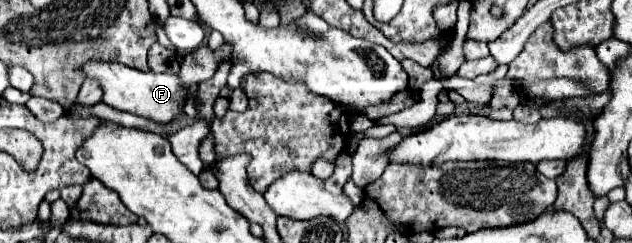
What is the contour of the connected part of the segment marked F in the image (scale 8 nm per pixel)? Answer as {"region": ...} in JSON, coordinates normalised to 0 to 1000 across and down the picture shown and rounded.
{"region":[[[138,255],[131,272],[131,296],[141,321],[150,321],[160,337],[163,362],[163,420],[172,428],[182,453],[207,461],[217,477],[226,477],[233,494],[242,494],[245,510],[264,519],[286,486],[290,436],[299,412],[302,379],[290,337],[283,337],[283,313],[277,305],[245,305],[245,296],[223,296],[214,280],[201,280],[195,263],[169,263],[169,255]]]}

